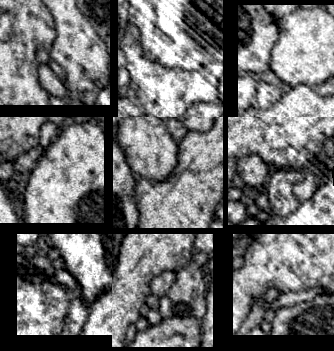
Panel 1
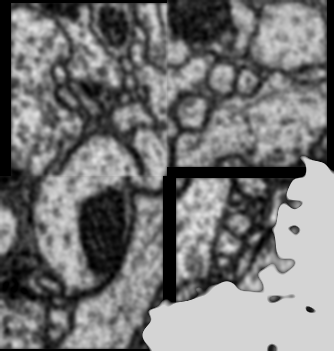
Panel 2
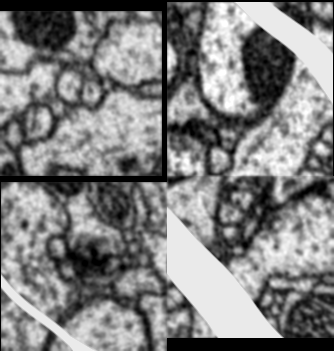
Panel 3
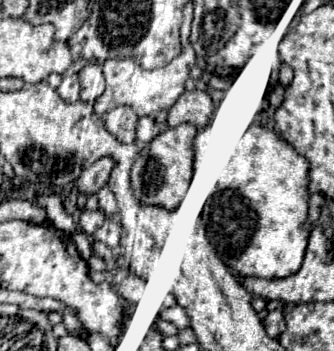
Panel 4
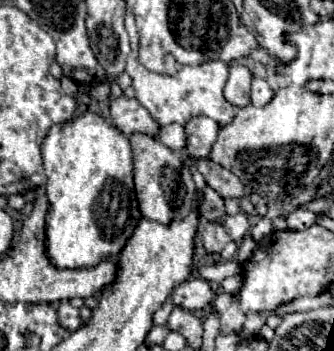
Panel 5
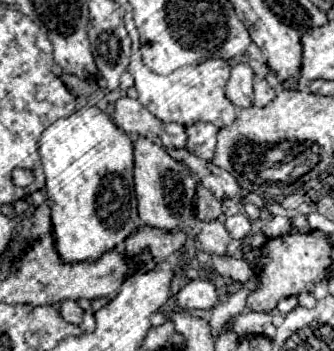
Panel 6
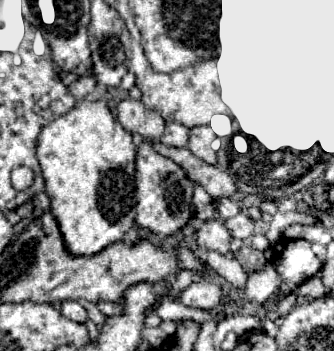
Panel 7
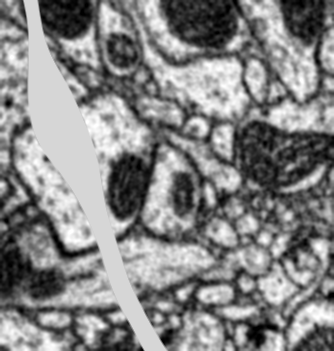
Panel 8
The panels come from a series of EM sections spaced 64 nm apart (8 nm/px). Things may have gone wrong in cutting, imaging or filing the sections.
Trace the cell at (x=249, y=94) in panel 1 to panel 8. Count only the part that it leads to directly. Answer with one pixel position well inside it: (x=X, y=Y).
(x=256, y=77)

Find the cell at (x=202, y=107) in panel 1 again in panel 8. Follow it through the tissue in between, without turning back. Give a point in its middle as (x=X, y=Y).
(x=222, y=139)

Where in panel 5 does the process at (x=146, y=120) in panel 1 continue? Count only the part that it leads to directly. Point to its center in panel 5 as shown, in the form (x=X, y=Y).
(x=165, y=189)

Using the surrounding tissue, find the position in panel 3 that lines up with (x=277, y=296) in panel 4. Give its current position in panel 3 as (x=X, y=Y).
(x=219, y=129)

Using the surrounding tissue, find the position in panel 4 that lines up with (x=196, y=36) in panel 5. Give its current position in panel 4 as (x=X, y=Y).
(x=129, y=32)

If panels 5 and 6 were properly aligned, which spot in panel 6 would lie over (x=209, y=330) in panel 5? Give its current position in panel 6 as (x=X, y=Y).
(x=209, y=330)

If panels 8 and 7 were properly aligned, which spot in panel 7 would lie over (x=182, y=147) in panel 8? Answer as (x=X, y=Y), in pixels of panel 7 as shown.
(x=164, y=154)

